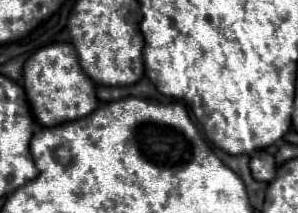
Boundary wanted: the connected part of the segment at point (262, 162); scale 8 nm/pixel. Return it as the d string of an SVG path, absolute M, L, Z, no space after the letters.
M256 151L250 159L250 169L252 169L252 177L256 181L272 181L274 171L276 171L274 157L266 151Z

